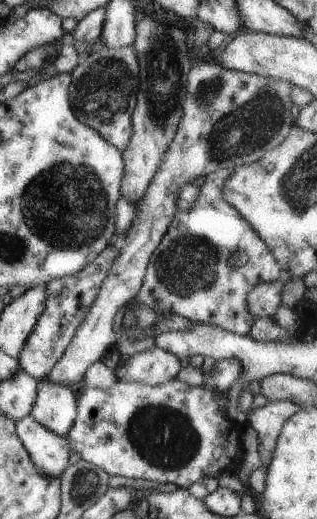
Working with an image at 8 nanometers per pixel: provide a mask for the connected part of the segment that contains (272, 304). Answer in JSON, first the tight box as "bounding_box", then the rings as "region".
{"bounding_box":[246,278,284,319],"region":[[[280,278],[256,284],[246,296],[248,314],[253,319],[260,317],[272,318],[274,312],[278,310],[278,305],[280,305],[280,294],[283,286],[284,280],[280,280]]]}

